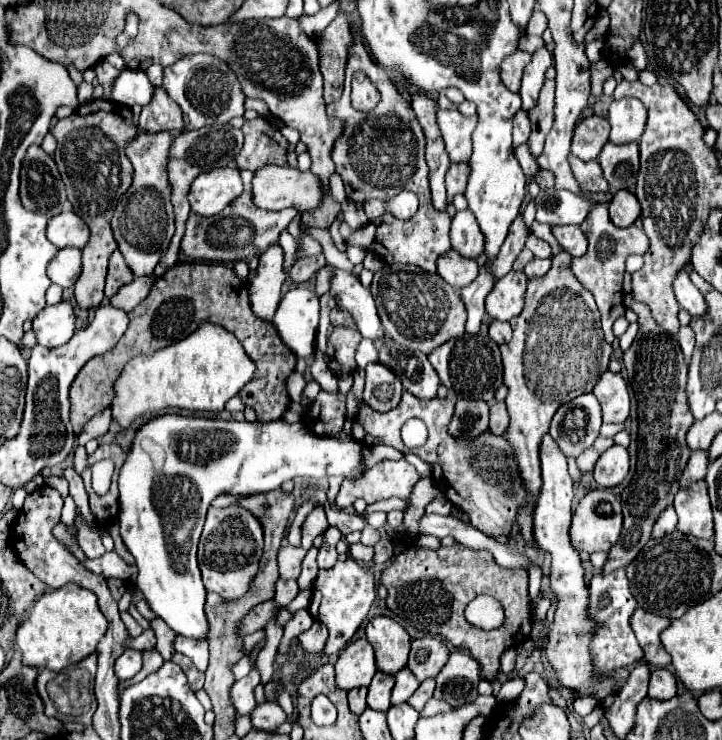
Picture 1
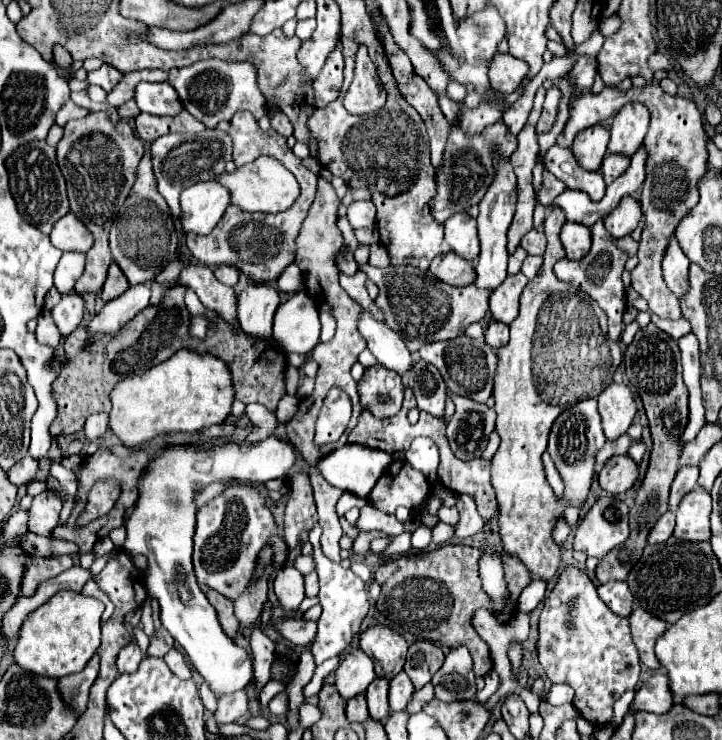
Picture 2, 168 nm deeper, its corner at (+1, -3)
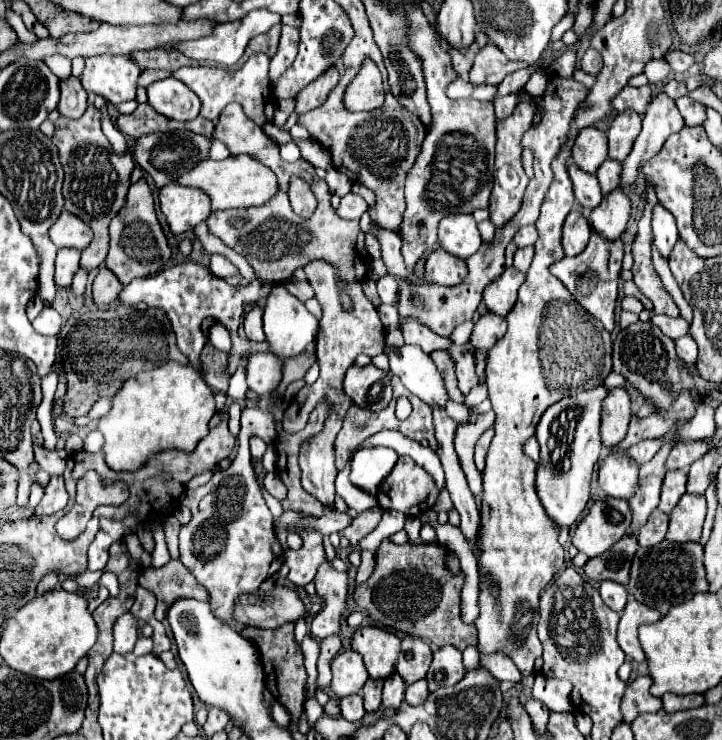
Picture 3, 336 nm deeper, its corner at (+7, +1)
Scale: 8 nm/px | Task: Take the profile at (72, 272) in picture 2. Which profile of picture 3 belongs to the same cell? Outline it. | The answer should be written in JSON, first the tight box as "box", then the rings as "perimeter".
{"box":[56,248,80,288],"perimeter":[[[62,248],[58,250],[58,256],[56,256],[56,284],[60,288],[70,288],[72,284],[72,278],[76,274],[76,270],[80,268],[80,250],[76,248]]]}

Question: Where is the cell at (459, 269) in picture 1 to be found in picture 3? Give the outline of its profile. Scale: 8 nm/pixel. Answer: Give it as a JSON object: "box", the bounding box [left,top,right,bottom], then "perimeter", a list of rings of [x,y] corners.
{"box":[424,248,466,286],"perimeter":[[[442,248],[434,250],[426,260],[424,278],[426,282],[440,284],[440,286],[456,286],[466,276],[466,262],[462,258],[456,258]]]}

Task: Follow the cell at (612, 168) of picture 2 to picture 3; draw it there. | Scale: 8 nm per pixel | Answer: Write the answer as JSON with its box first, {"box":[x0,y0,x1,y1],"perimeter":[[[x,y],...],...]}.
{"box":[596,160,622,194],"perimeter":[[[604,160],[602,166],[598,168],[596,172],[598,176],[598,182],[600,182],[600,188],[602,188],[602,194],[610,194],[612,190],[620,188],[620,178],[622,178],[622,164],[616,162],[616,160]]]}

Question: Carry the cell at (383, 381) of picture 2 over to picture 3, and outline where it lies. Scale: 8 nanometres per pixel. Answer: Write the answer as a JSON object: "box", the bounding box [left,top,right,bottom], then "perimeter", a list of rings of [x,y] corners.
{"box":[344,366,392,410],"perimeter":[[[350,366],[344,378],[346,396],[366,410],[382,410],[392,398],[388,372],[370,366]]]}

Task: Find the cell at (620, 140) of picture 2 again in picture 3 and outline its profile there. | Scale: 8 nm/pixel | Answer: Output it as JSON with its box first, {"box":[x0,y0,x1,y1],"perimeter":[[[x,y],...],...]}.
{"box":[608,110,642,162],"perimeter":[[[632,110],[620,112],[612,120],[612,126],[608,130],[608,142],[610,142],[608,158],[624,162],[632,150],[636,136],[640,134],[640,128],[642,128],[642,118],[636,112]]]}

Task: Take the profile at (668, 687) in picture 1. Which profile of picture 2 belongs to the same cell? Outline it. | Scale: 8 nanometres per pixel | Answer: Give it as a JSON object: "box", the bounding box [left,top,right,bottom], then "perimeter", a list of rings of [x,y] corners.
{"box":[630,672,674,714],"perimeter":[[[656,672],[634,696],[634,702],[630,704],[632,710],[646,710],[652,714],[666,714],[674,704],[670,682],[666,674]]]}

